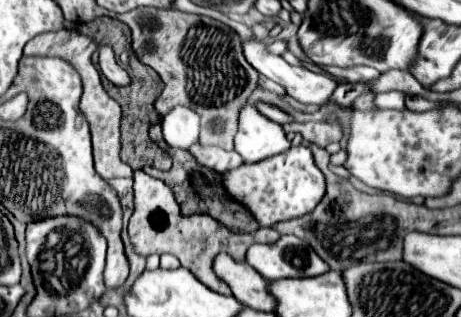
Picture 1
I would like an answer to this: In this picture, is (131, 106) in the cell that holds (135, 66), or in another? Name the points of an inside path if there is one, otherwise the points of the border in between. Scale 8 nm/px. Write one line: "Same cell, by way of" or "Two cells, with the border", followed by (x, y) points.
Same cell, by way of (136, 86)

